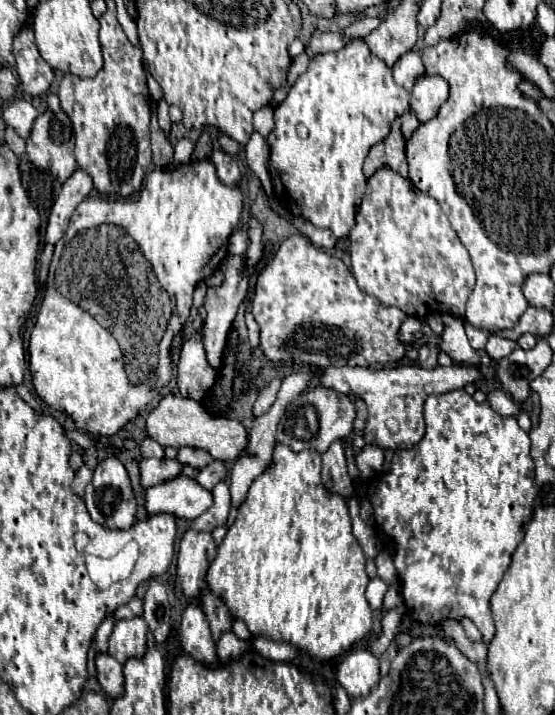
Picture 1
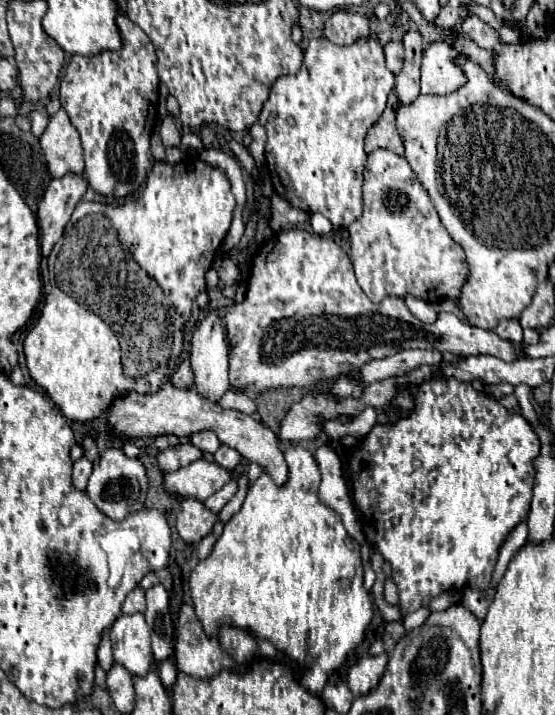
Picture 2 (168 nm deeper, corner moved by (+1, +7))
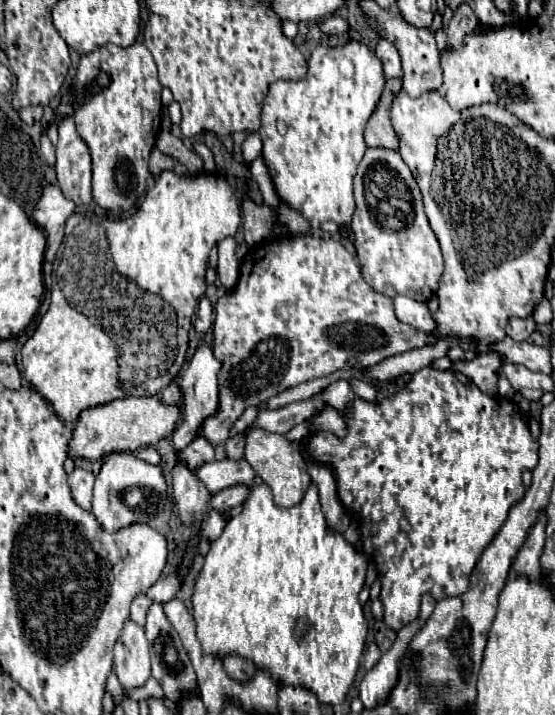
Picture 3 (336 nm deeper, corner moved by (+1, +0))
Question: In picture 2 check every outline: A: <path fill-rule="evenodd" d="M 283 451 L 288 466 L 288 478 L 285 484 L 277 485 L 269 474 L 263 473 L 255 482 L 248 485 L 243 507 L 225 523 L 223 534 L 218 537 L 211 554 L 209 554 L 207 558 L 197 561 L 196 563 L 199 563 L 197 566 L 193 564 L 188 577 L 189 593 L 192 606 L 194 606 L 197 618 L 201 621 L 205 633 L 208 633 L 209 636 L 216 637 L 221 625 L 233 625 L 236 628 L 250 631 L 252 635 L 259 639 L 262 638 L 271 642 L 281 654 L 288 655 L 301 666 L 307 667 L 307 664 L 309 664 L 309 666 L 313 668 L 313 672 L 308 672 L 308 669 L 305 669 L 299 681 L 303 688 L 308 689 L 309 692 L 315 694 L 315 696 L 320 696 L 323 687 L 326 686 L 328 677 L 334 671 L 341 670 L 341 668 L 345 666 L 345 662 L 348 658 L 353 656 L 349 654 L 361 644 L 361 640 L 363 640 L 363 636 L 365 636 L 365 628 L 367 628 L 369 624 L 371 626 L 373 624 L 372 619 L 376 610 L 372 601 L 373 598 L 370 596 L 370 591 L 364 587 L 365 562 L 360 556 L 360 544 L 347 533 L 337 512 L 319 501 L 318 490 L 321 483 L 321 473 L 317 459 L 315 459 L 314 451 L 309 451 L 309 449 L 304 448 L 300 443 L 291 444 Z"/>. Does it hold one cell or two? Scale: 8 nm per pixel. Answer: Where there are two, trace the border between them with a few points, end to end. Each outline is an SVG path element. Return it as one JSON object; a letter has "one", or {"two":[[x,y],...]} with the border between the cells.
{"A":"one"}

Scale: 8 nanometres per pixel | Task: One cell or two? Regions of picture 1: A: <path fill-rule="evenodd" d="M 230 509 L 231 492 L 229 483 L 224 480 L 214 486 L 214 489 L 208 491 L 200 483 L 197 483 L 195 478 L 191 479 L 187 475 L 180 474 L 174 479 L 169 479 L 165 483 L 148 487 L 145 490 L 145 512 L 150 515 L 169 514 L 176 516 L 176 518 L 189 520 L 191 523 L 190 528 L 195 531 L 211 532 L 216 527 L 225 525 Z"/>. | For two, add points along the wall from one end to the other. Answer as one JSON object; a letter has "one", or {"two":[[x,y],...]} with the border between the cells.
{"A":{"two":[[211,491],[212,502],[210,505],[190,522]]}}

